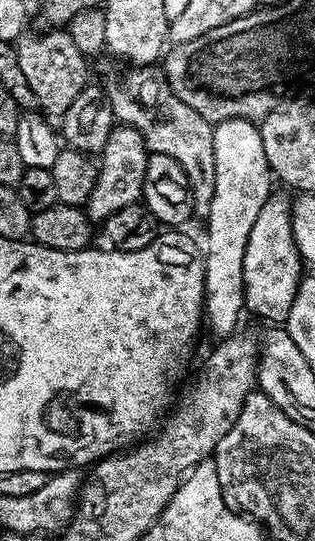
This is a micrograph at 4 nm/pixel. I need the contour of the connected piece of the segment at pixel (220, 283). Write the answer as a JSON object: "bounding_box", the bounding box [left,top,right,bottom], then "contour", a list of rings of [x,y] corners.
{"bounding_box":[204,117,272,338],"contour":[[[237,117],[214,125],[214,154],[216,155],[216,187],[206,221],[204,241],[204,321],[215,333],[215,338],[229,336],[239,328],[238,320],[246,309],[244,291],[244,251],[252,223],[260,215],[260,207],[270,198],[272,174],[264,155],[261,128],[253,121]]]}

